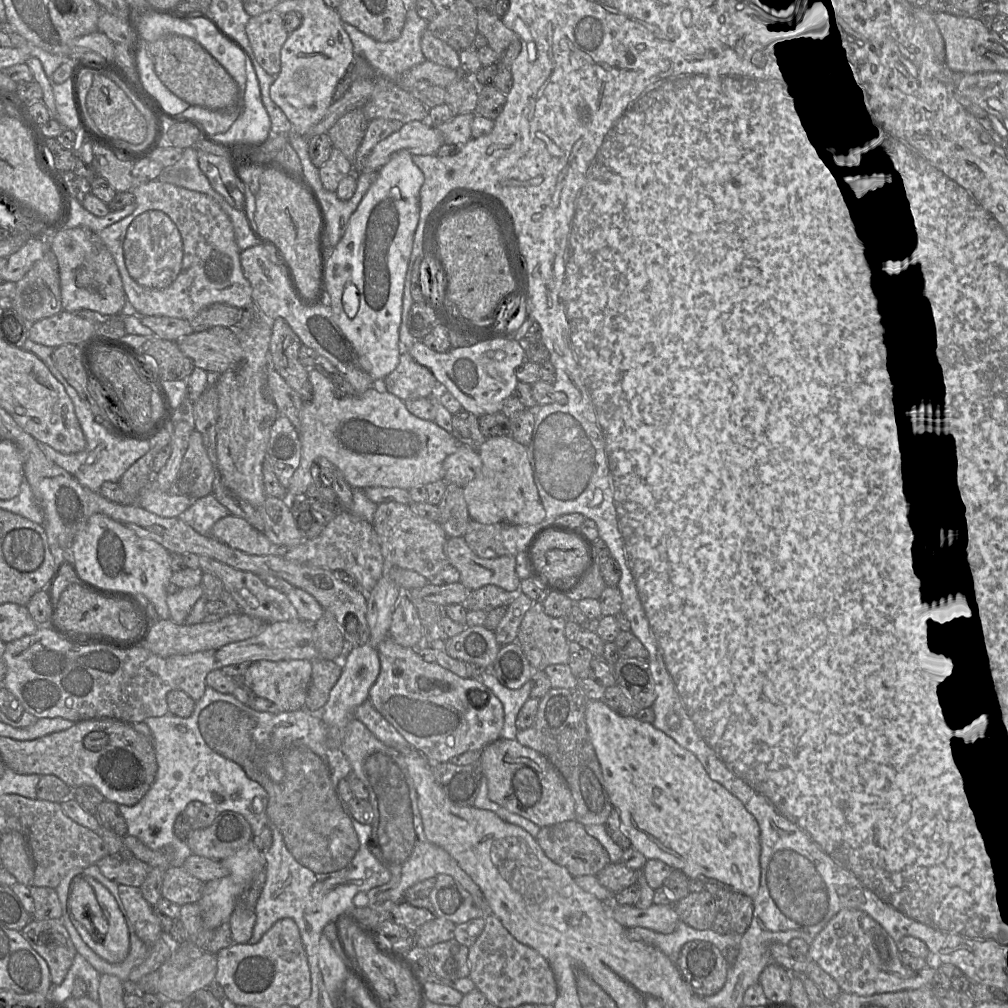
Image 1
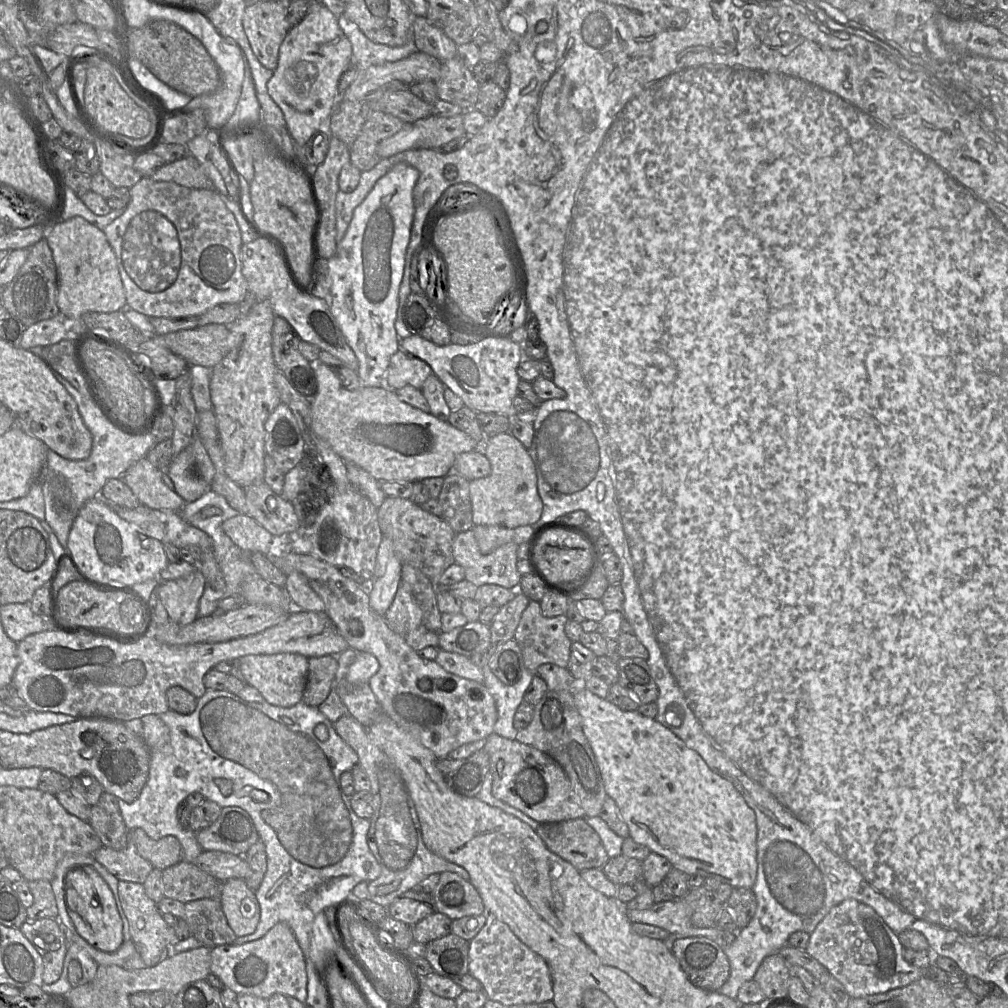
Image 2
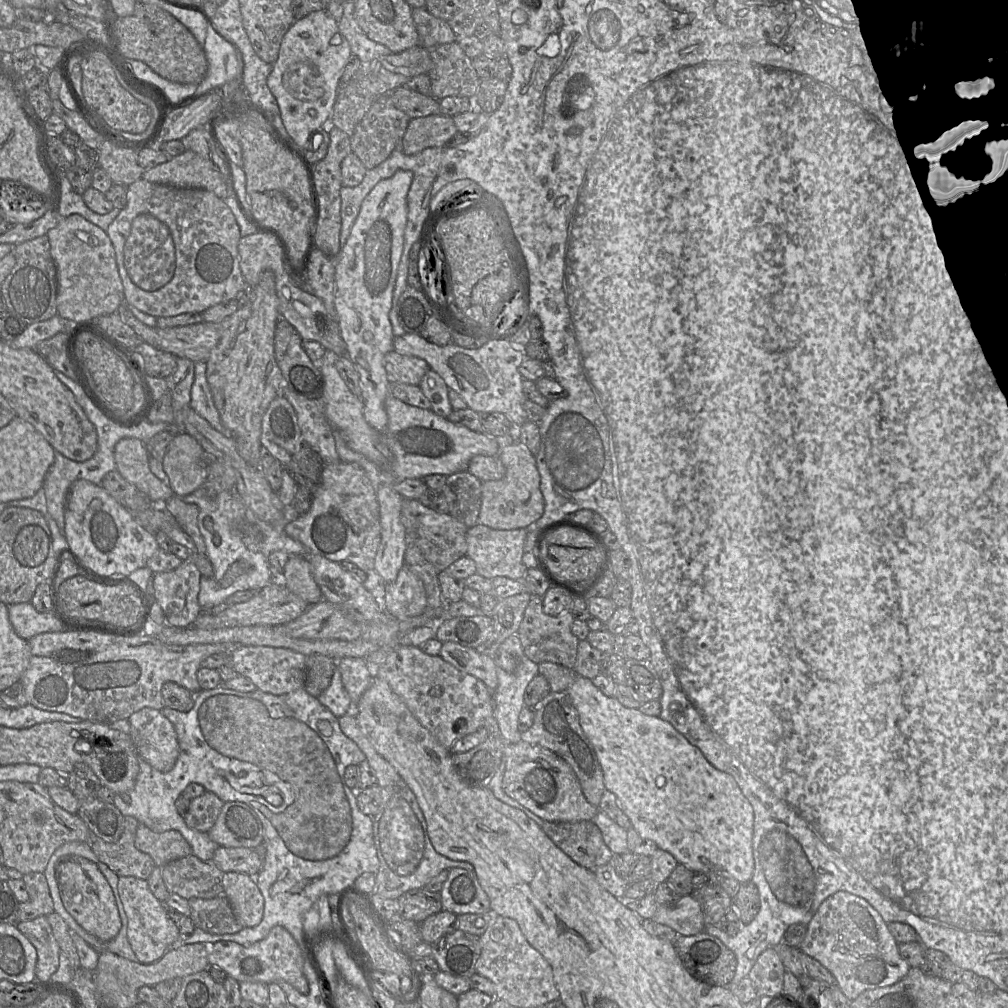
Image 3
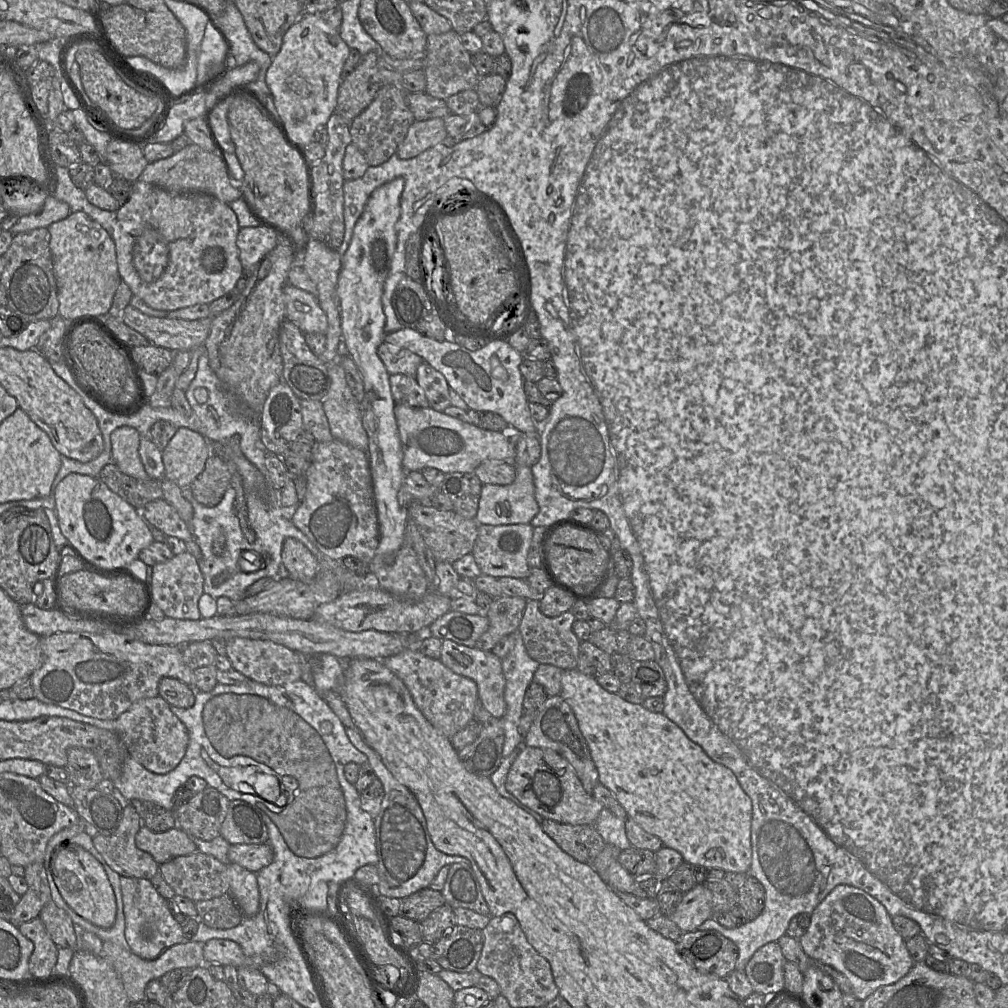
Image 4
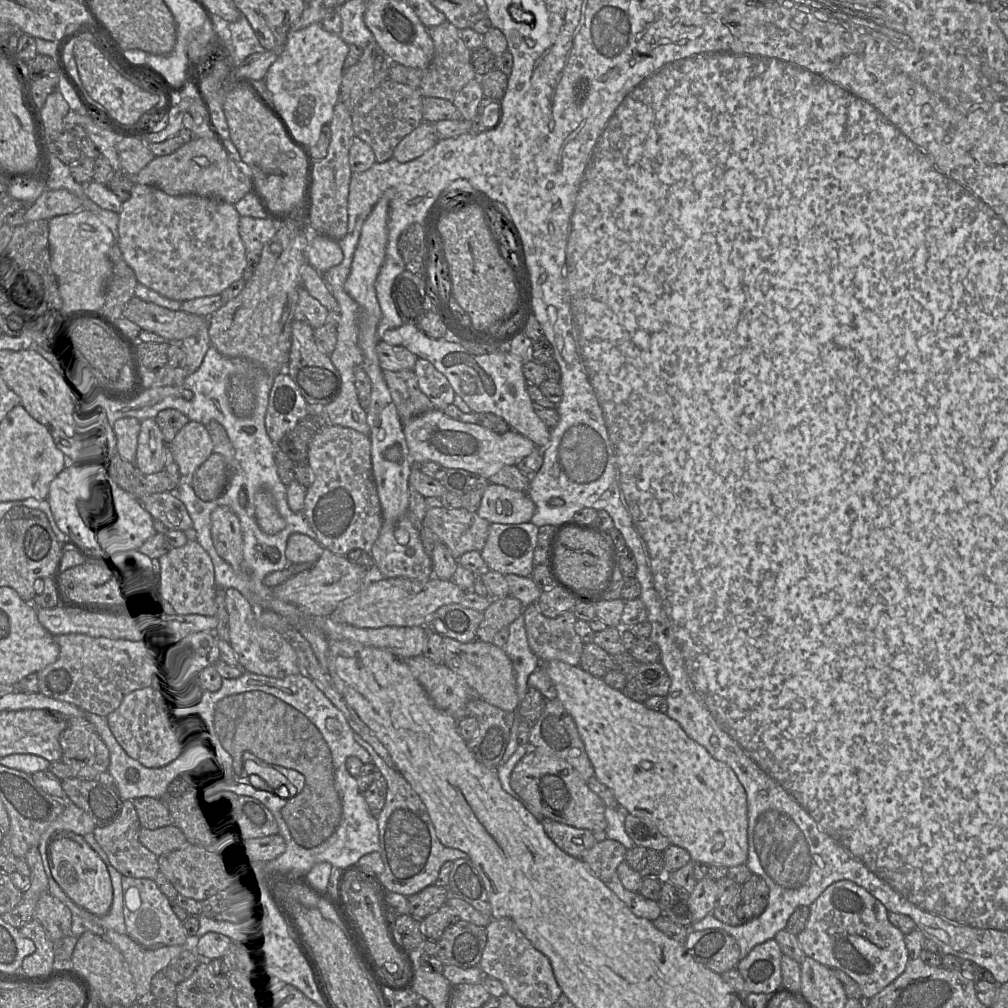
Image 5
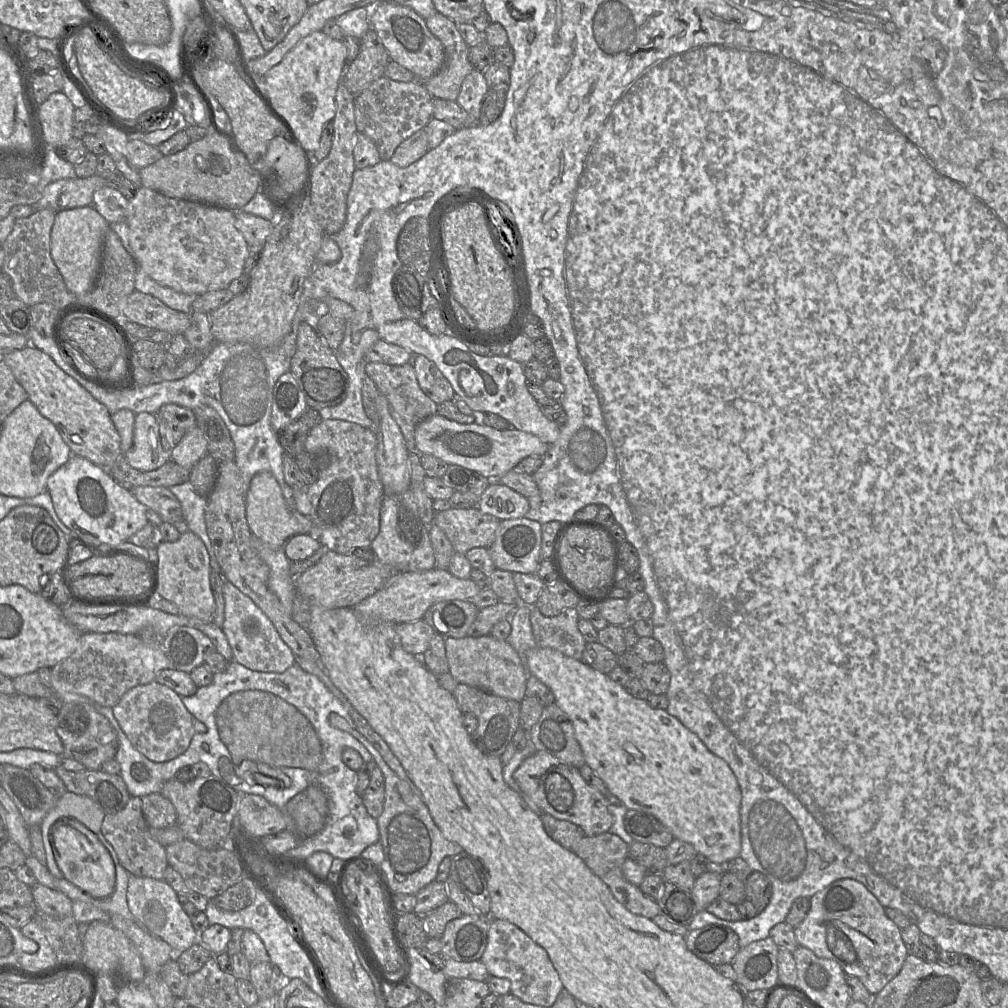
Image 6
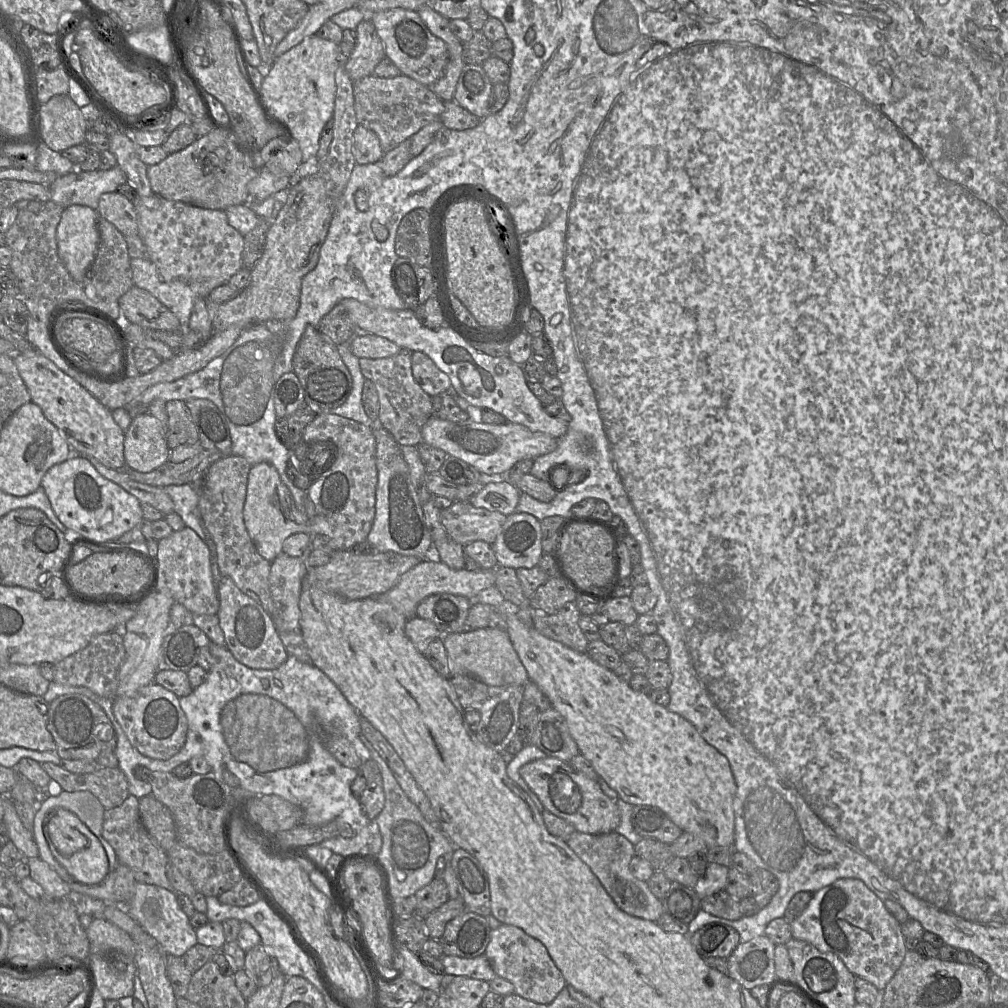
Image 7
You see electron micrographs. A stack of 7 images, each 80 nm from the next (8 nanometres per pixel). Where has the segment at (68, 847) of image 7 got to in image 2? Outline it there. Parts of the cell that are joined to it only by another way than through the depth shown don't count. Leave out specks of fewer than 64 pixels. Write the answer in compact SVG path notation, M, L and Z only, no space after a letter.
M77 866L65 878L65 904L79 935L103 952L115 952L123 943L123 921L113 893L102 876L91 866Z

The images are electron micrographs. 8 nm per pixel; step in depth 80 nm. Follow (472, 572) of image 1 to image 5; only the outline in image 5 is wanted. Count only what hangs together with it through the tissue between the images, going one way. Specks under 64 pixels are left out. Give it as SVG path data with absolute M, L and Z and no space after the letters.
M532 522L490 523L481 556L490 570L503 575L529 577L534 568L533 555L538 530L539 527Z

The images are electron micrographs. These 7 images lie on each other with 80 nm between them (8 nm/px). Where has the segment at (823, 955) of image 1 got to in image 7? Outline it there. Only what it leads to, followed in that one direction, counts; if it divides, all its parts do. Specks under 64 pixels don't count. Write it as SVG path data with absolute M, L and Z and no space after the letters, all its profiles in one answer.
M839 878L813 893L804 911L790 923L790 928L793 938L806 941L821 952L836 955L855 977L867 980L879 991L884 991L907 952L901 924L886 909L883 901L856 878Z

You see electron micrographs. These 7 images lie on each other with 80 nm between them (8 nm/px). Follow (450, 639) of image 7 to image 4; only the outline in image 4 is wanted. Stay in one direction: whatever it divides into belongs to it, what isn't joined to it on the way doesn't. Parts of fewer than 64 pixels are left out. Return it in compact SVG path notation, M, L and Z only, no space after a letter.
M443 640L440 661L454 673L470 678L476 683L479 702L491 716L501 718L505 714L505 678L502 671L502 660L492 651L483 651L476 647L460 645L451 640Z

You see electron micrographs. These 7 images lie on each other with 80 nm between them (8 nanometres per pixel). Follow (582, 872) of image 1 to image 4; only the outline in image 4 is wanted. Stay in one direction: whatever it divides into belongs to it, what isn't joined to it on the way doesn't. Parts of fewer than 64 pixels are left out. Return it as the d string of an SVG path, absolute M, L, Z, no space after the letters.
M542 819L543 831L568 855L579 862L591 864L606 843L593 825L571 825Z

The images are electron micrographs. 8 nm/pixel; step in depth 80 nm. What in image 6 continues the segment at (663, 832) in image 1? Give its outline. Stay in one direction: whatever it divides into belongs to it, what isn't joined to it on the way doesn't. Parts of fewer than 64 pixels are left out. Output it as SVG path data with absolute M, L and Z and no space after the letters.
M537 646L529 652L525 667L531 675L550 688L554 694L554 703L559 706L572 722L574 734L581 746L586 764L603 780L610 793L616 796L621 804L625 805L628 810L639 810L653 815L671 830L676 839L690 843L694 846L697 853L705 856L711 862L729 862L740 856L740 809L742 794L738 781L729 765L722 758L713 754L694 732L689 730L679 719L669 714L666 710L653 708L646 700L631 696L625 687L611 680L607 674L594 670L582 660L573 659L557 650Z

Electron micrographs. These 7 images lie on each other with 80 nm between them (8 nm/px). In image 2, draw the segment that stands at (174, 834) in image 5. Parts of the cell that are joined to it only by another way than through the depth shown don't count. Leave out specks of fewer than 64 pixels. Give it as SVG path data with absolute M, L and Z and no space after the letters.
M136 828L131 833L138 853L154 868L164 870L183 861L183 848L175 836L152 839L142 828Z

